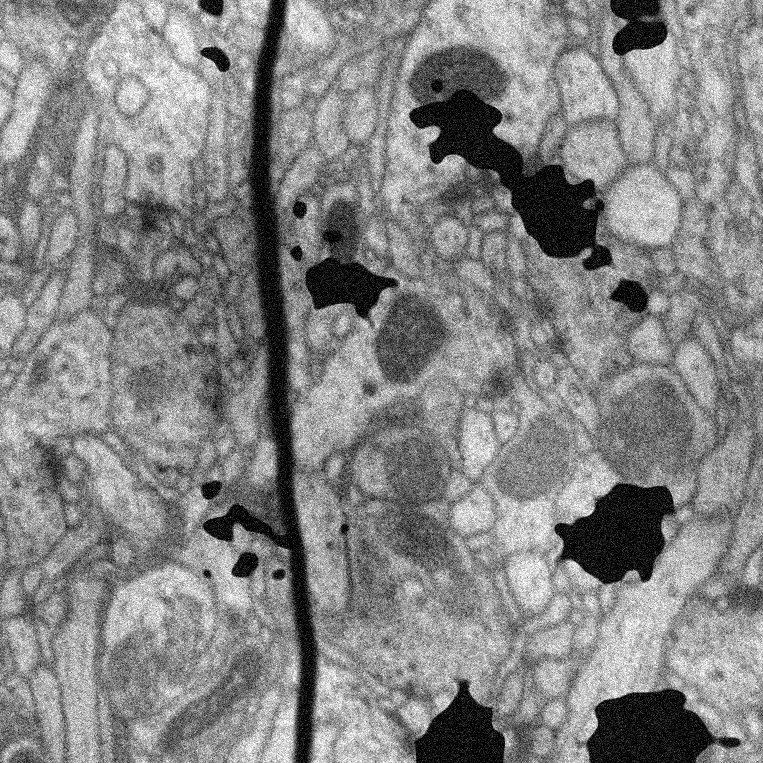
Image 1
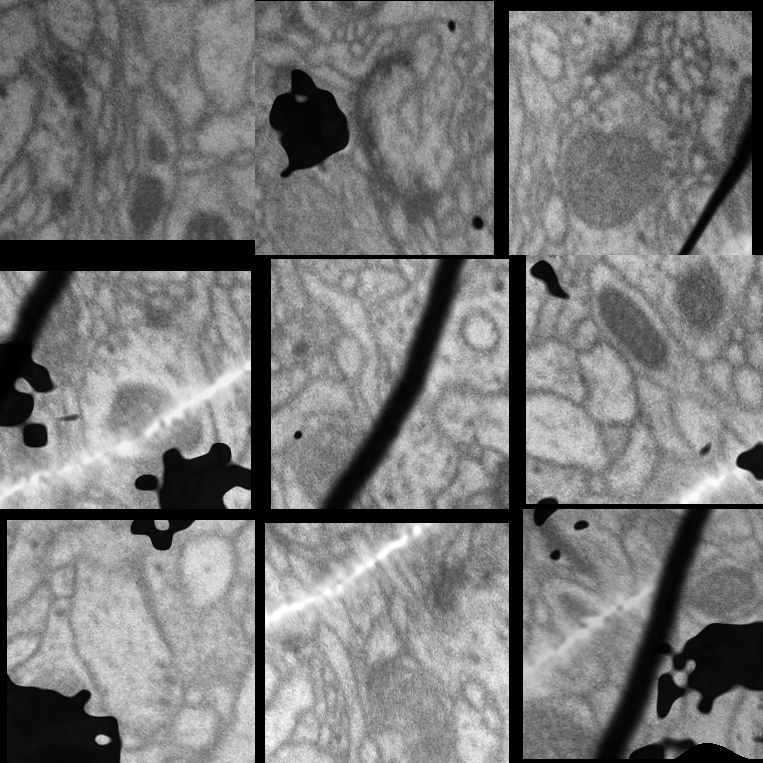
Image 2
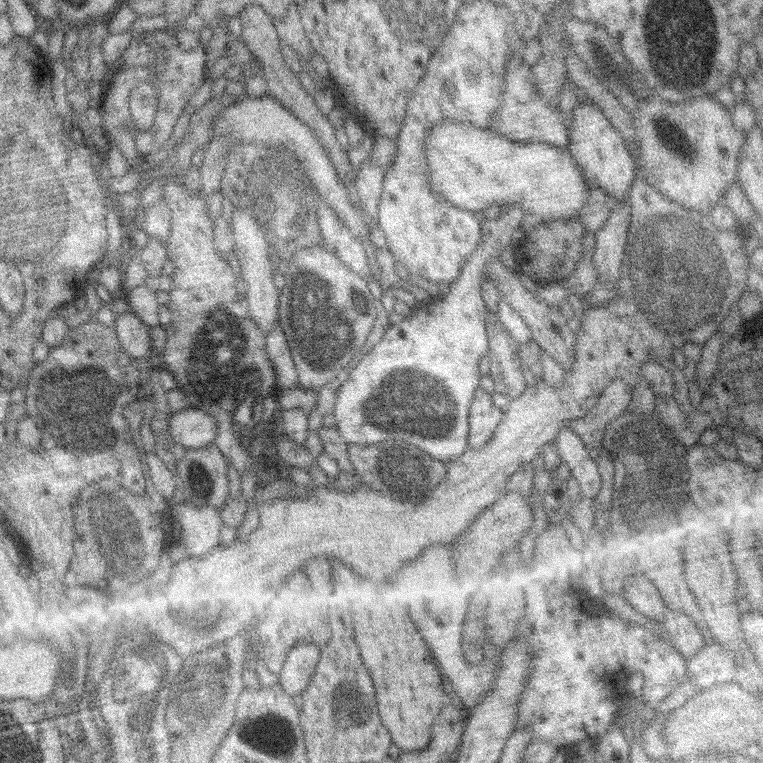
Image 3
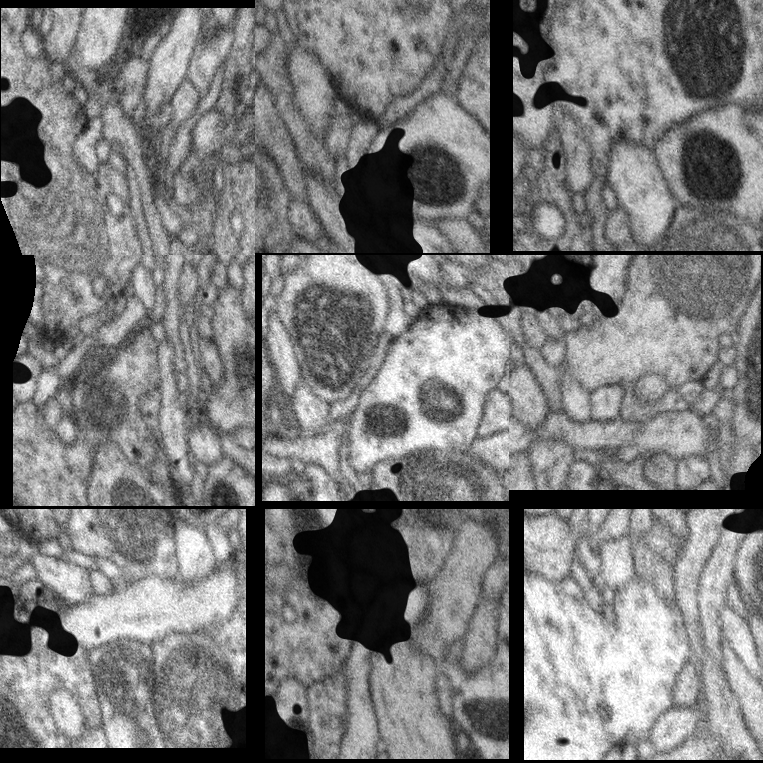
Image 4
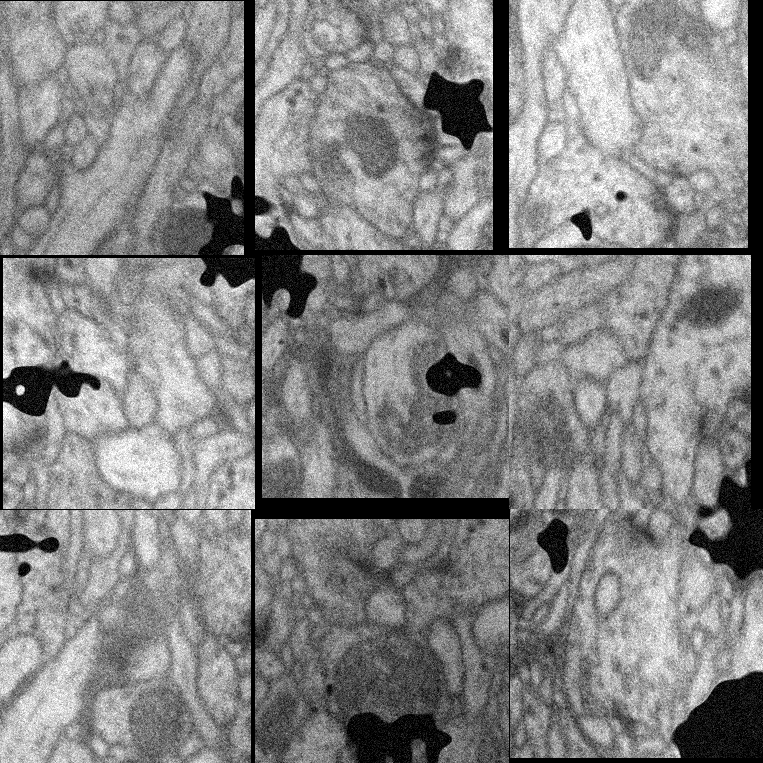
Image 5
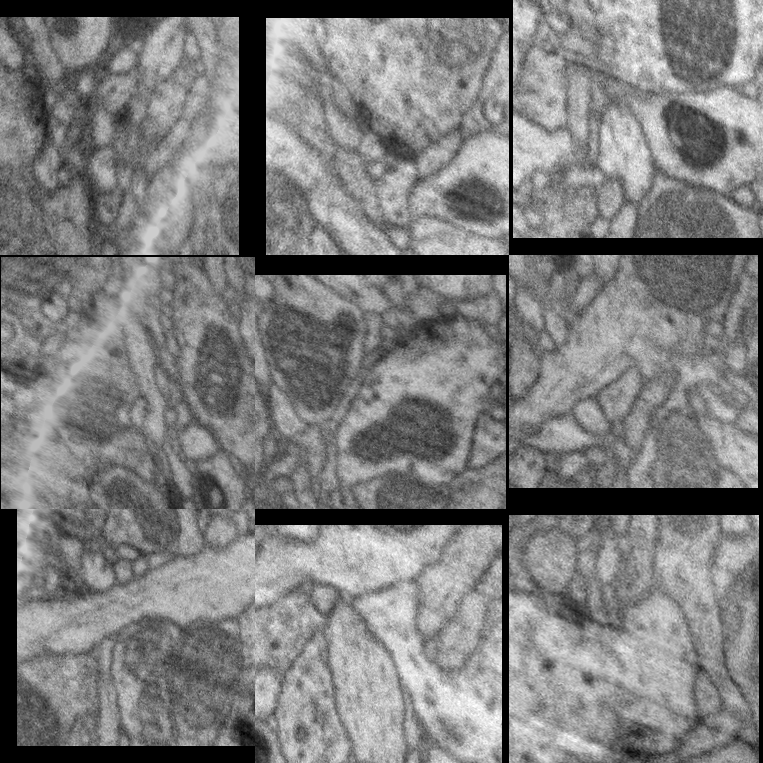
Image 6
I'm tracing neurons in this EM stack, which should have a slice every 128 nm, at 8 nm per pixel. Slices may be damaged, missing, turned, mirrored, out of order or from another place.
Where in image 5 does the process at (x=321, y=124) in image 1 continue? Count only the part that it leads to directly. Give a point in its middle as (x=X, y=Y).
(x=588, y=399)

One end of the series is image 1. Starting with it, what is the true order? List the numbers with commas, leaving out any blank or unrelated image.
1, 5, 2, 3, 6, 4

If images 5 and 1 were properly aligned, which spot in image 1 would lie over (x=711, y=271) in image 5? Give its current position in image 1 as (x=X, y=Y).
(x=448, y=45)

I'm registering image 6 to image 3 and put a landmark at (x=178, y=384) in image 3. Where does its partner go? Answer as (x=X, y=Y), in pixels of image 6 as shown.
(x=186, y=393)

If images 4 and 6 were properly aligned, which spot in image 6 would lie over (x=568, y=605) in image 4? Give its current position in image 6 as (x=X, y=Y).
(x=556, y=619)

